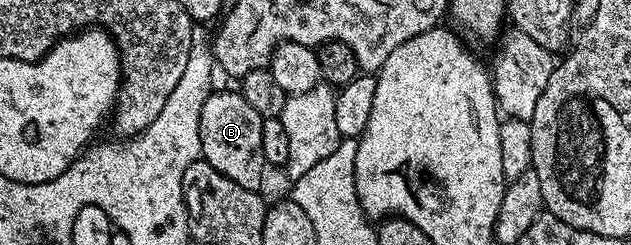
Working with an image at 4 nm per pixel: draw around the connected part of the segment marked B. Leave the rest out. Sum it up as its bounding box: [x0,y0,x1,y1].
[199,91,267,190]

